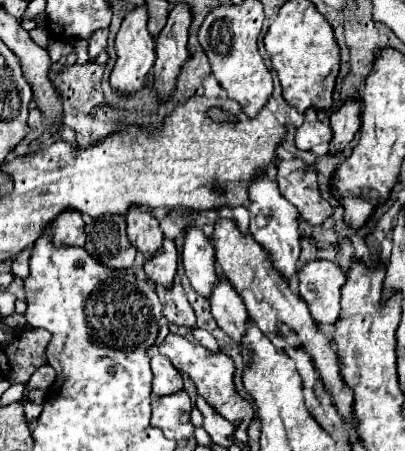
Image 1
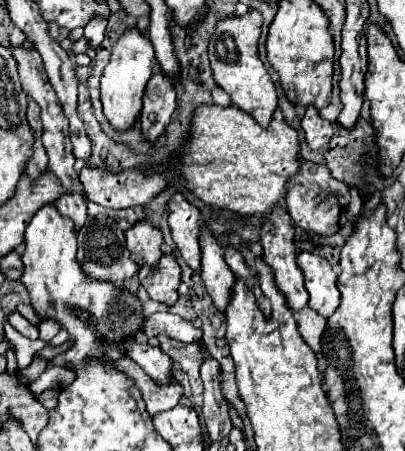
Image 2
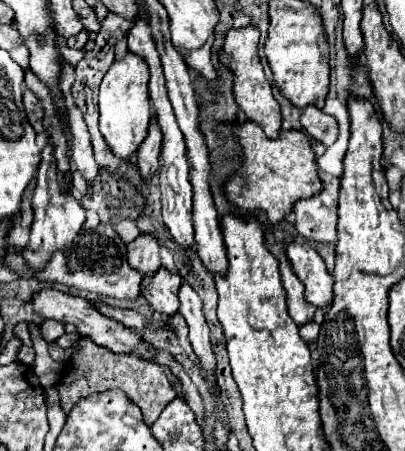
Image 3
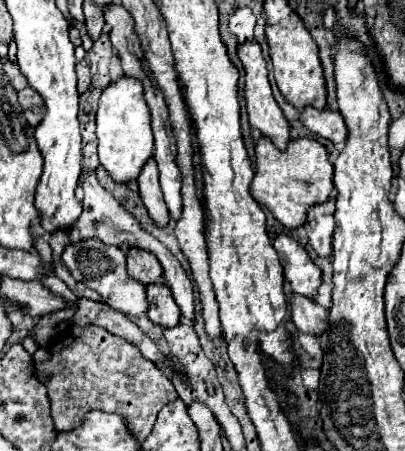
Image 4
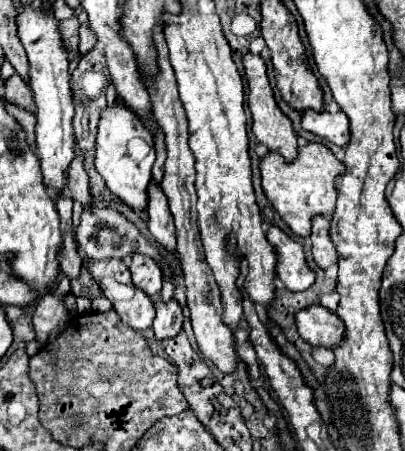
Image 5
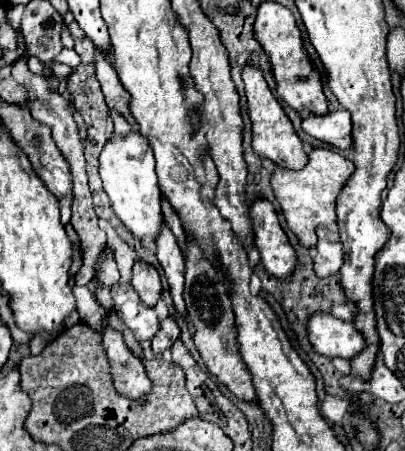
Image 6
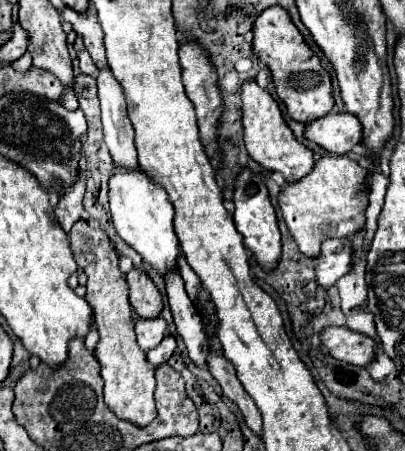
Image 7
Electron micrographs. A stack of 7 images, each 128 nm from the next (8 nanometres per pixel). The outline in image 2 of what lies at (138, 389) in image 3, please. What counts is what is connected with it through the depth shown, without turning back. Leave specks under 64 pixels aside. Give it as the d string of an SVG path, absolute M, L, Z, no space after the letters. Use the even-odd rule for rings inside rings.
M128 356L116 360L112 364L118 372L122 372L126 378L134 380L134 384L140 388L142 392L142 400L146 404L146 410L156 416L158 412L170 410L178 404L178 400L182 398L184 388L176 382L176 384L158 384L156 380L152 380L138 364L134 364Z

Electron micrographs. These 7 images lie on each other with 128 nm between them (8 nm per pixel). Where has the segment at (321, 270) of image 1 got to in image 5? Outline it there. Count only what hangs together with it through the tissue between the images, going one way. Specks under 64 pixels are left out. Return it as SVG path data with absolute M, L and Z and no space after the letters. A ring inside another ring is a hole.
M270 226L266 238L274 248L276 276L282 280L282 284L292 292L310 288L314 284L314 272L306 264L302 244L292 240L278 226Z

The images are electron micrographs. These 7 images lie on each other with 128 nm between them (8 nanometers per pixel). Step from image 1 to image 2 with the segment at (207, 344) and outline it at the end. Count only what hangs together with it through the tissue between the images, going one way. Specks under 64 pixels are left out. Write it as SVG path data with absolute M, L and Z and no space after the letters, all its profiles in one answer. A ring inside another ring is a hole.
M154 312L150 316L146 316L144 324L142 324L142 336L144 338L154 338L154 336L168 336L180 342L198 342L202 336L202 330L192 324L182 320L180 316L174 316L170 312Z

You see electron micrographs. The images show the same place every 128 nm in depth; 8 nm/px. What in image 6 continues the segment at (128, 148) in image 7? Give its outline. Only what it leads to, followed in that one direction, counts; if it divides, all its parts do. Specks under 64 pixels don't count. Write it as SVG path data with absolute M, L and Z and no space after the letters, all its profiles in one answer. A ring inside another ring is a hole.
M108 110L110 112L110 116L112 116L112 122L114 122L114 134L118 134L118 136L126 136L126 134L130 134L132 132L132 126L128 124L128 120L118 112L118 110Z

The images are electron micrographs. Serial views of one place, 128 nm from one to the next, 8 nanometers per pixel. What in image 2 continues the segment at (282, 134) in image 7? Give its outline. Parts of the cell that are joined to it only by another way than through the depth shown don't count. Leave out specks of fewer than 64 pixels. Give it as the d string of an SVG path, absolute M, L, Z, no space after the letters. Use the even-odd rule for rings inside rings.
M248 10L246 16L220 20L216 24L214 36L210 38L208 56L210 56L214 80L218 82L218 86L222 86L232 96L232 102L240 110L250 114L262 128L268 128L278 108L278 98L276 98L274 82L258 58L260 26L262 26L262 14L258 10Z

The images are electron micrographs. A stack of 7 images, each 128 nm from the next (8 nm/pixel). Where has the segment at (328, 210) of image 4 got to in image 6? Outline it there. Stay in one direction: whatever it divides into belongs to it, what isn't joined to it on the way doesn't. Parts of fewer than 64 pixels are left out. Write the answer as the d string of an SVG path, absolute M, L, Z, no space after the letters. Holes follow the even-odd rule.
M318 228L316 232L318 232L318 246L314 256L314 272L320 278L328 278L334 276L344 264L340 234L338 230L330 230L330 228Z

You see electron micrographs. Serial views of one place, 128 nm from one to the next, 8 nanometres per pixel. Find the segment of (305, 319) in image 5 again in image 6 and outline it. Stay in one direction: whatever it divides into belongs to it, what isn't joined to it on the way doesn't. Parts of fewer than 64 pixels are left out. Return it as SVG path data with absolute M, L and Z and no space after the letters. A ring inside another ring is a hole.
M322 312L308 320L308 338L314 350L328 358L352 360L366 346L364 336L354 328L354 324Z

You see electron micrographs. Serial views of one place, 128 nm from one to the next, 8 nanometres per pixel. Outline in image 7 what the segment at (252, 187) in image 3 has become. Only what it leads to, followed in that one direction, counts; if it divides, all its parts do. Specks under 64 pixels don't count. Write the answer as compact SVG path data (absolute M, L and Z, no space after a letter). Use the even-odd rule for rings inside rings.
M324 156L314 170L296 184L286 184L278 196L284 222L300 252L308 258L320 256L320 246L328 238L350 238L366 224L368 170L348 156Z

